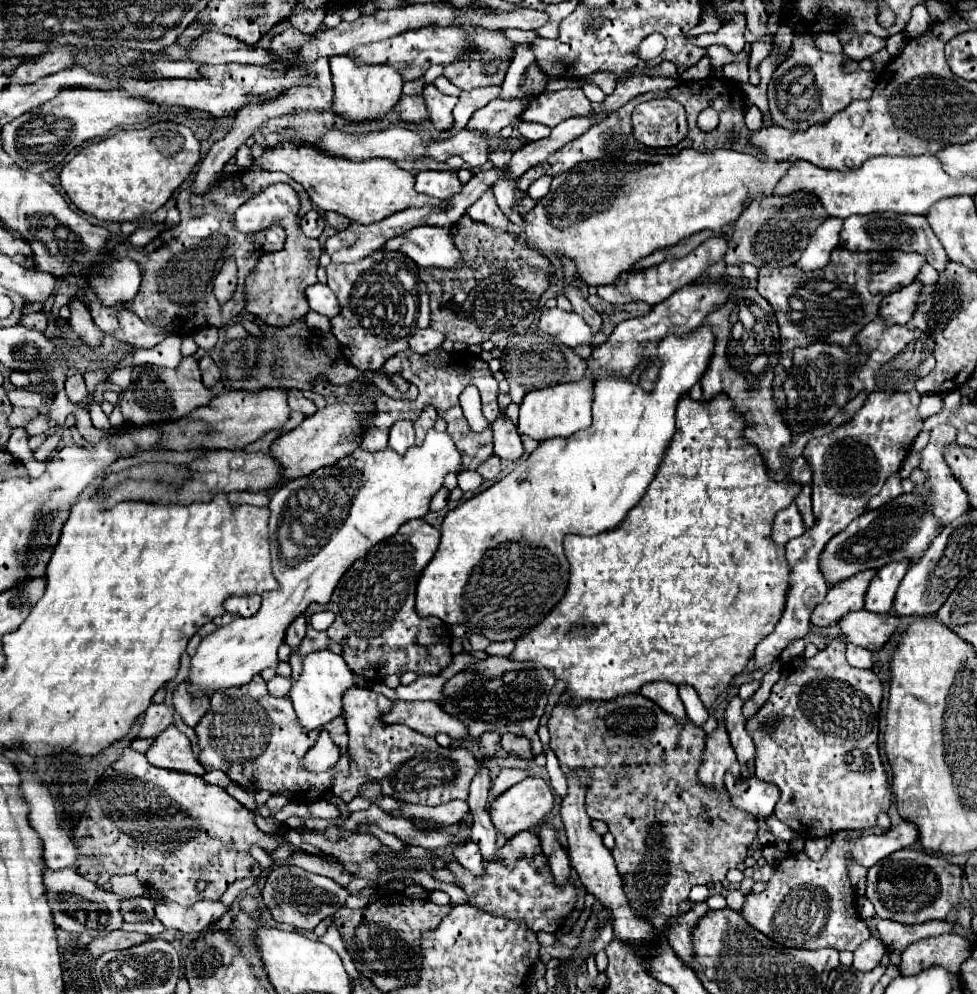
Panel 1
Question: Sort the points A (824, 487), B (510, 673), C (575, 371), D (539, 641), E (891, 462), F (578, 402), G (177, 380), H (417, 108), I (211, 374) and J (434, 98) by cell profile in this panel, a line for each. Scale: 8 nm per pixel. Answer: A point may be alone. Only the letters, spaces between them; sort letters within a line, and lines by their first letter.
A E
B
C
D
F
G
H
I
J

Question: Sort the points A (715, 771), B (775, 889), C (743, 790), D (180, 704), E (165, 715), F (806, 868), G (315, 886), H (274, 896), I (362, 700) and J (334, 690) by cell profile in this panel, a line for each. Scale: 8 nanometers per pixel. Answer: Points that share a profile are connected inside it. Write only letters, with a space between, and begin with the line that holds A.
A
B F
C
D
E
G H
I
J

